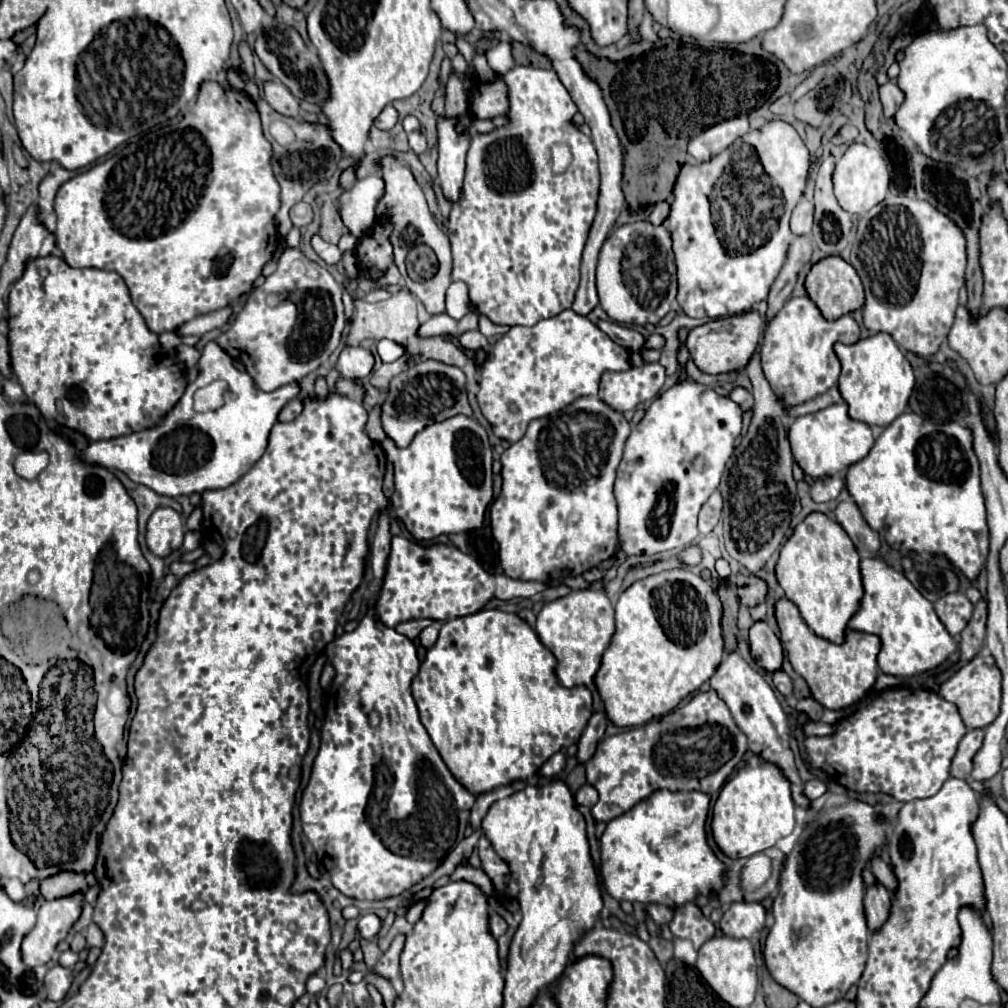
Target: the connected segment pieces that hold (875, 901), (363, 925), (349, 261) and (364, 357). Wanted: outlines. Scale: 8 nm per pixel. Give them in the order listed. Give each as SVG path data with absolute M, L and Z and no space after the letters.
M875 882L867 886L863 904L869 930L877 930L887 920L887 910L891 908L891 892L883 884Z
M369 912L369 914L359 916L359 926L357 926L357 930L359 930L359 934L361 934L363 938L375 938L377 932L379 932L379 928L381 928L381 918L379 918L377 914Z
M347 250L345 254L343 254L343 268L345 268L345 272L349 274L349 276L357 276L357 272L359 272L359 266L357 266L357 262L355 262L355 252L353 250Z
M345 346L337 358L337 370L343 378L365 378L373 368L373 354L361 346Z

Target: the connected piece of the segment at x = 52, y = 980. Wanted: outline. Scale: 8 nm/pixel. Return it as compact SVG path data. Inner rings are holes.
M59 964L51 966L47 970L47 976L45 976L47 998L53 1002L61 1002L67 996L71 982L73 982L73 970L71 968L63 968Z

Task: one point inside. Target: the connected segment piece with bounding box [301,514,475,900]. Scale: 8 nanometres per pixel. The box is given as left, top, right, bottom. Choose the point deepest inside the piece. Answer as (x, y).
(381, 810)

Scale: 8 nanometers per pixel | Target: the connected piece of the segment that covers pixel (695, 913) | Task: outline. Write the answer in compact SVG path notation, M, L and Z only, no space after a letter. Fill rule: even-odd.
M695 902L679 906L679 910L673 914L673 920L669 922L669 928L675 938L689 940L695 950L699 950L707 940L715 936L715 924L703 916Z

